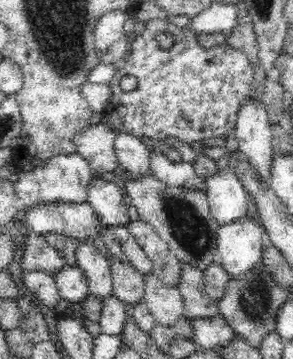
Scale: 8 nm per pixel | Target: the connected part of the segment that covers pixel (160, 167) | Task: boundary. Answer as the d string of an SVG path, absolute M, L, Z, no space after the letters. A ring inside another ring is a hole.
M150 151L150 174L168 185L184 186L205 193L205 178L198 176L192 163L171 162L161 151Z

